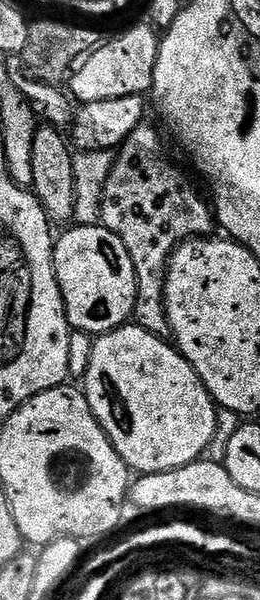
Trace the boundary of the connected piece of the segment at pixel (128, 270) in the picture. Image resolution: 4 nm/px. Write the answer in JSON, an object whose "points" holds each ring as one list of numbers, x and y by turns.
{"points":[[100,223,69,227,73,228,67,229,62,236,60,233,53,246,55,278,63,294,70,329,87,332,96,338,121,328,134,319,137,310,137,271,131,262,131,254,127,254,127,246,123,246,123,238,119,238,119,234,107,230]]}

